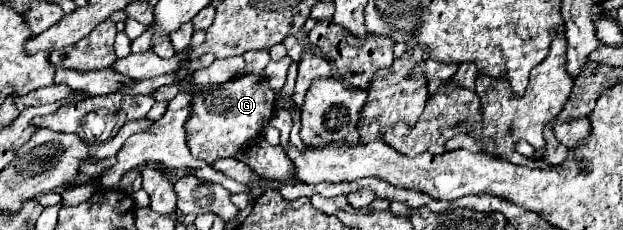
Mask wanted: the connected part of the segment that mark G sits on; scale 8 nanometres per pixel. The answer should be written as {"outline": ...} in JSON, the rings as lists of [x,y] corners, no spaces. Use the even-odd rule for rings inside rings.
{"outline":[[[243,74],[225,84],[205,86],[195,92],[193,114],[185,122],[187,146],[191,154],[209,166],[221,158],[235,156],[247,142],[259,138],[275,112],[277,94],[265,78]]]}

